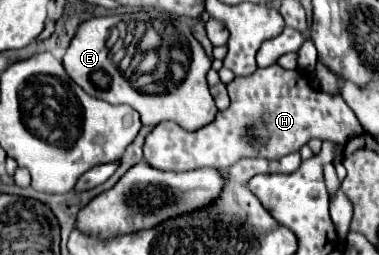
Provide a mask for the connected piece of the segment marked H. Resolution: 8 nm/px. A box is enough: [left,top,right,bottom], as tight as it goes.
[144,64,362,170]

